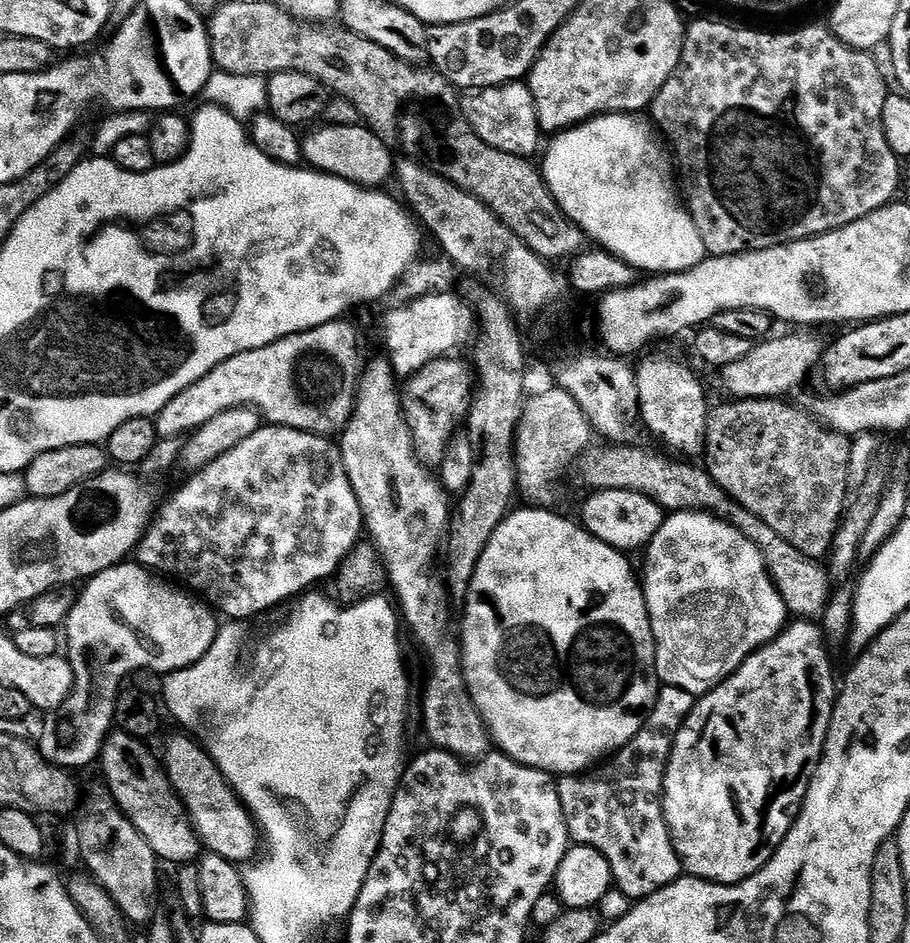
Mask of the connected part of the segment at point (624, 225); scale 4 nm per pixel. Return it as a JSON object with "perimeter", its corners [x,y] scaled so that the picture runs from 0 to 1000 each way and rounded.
{"perimeter":[[[666,119],[656,121],[649,125],[638,126],[637,130],[616,139],[610,145],[611,148],[602,157],[602,162],[598,165],[598,178],[596,174],[596,188],[598,195],[602,198],[602,204],[607,207],[609,214],[615,220],[627,238],[633,239],[647,256],[651,255],[656,264],[667,267],[669,270],[685,276],[692,283],[702,286],[708,291],[733,291],[735,288],[752,288],[755,284],[762,284],[775,279],[776,264],[767,240],[763,240],[760,229],[756,226],[755,220],[749,215],[745,207],[745,195],[741,190],[741,174],[723,143],[722,137],[718,135],[711,126],[702,127],[704,124],[689,119]]]}

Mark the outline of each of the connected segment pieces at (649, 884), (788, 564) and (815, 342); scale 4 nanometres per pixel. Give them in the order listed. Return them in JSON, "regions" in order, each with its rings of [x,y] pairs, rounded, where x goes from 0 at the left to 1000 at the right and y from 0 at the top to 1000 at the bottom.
{"regions":[[[[733,727],[726,729],[724,736],[704,776],[680,794],[677,820],[669,827],[649,827],[642,821],[625,826],[629,828],[624,831],[624,853],[629,861],[622,862],[620,870],[625,880],[634,887],[634,892],[655,899],[667,910],[676,936],[690,937],[699,933],[686,942],[695,957],[707,954],[749,929],[747,907],[741,901],[725,862],[723,839],[738,785],[760,752],[763,738],[748,730]]],[[[800,526],[796,530],[796,539],[791,541],[786,539],[781,546],[789,547],[792,551],[803,556],[833,582],[840,593],[845,613],[848,614],[859,638],[871,654],[897,655],[904,650],[912,635],[912,625],[910,626],[912,608],[902,595],[900,598],[899,595],[892,594],[897,592],[878,585],[873,578],[864,575],[855,566],[851,566],[851,562],[846,562],[846,558],[842,558],[837,549],[824,545],[824,541],[820,541],[810,530],[803,530]]],[[[884,350],[857,358],[830,364],[815,381],[792,389],[791,403],[802,420],[816,423],[847,423],[864,420],[870,407],[877,407],[904,381],[905,363]]]]}

